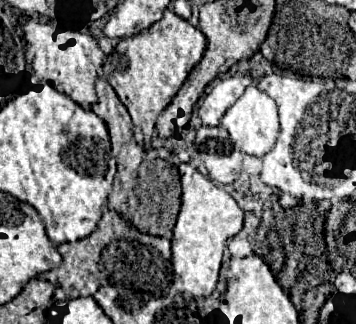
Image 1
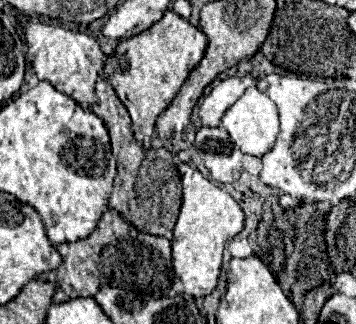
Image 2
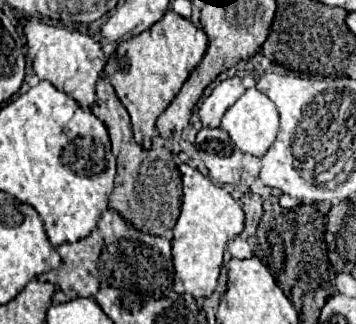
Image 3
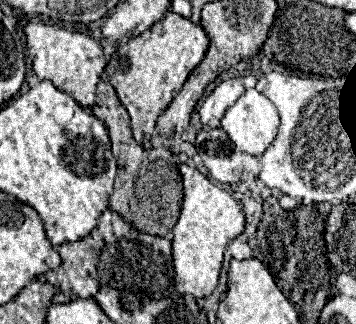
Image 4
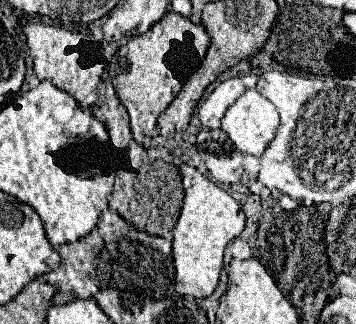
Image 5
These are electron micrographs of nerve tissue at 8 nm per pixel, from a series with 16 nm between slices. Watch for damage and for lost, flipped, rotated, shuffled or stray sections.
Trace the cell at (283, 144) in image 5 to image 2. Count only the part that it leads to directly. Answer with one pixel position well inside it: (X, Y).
(330, 131)

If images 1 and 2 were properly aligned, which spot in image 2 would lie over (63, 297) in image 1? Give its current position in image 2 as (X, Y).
(63, 297)

